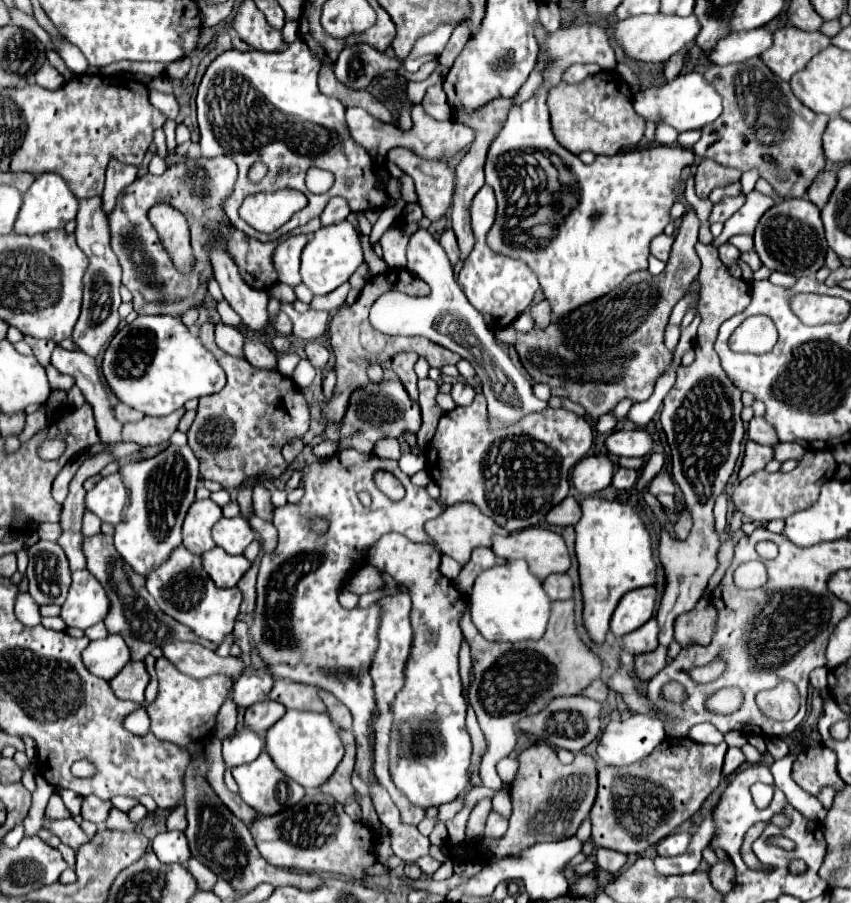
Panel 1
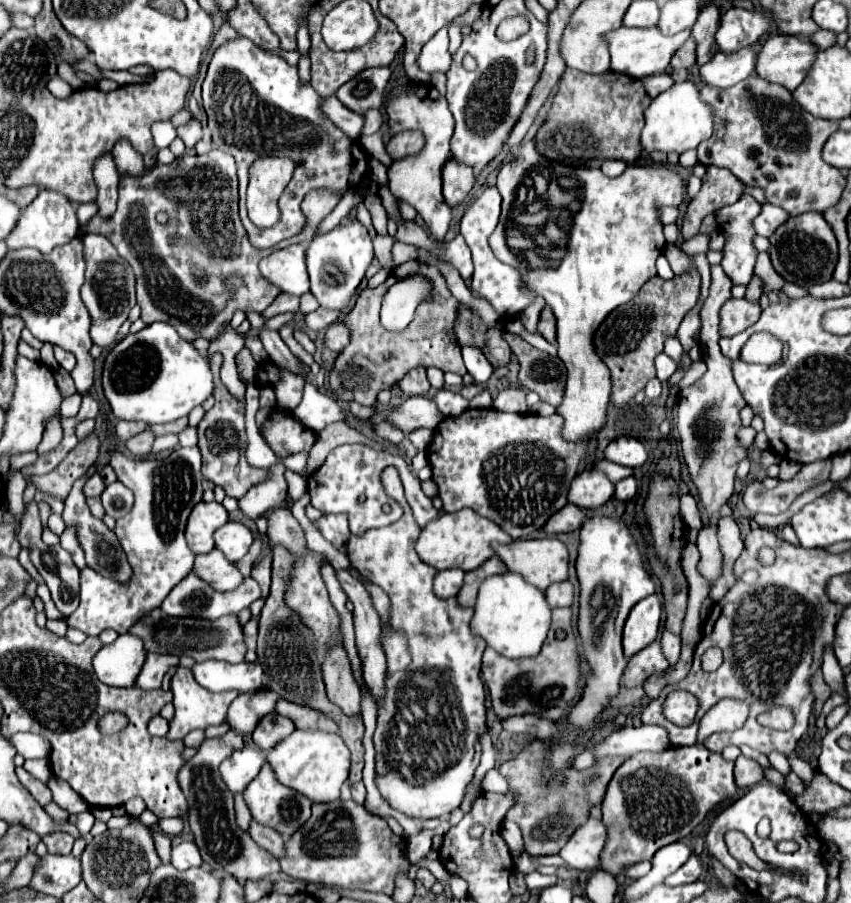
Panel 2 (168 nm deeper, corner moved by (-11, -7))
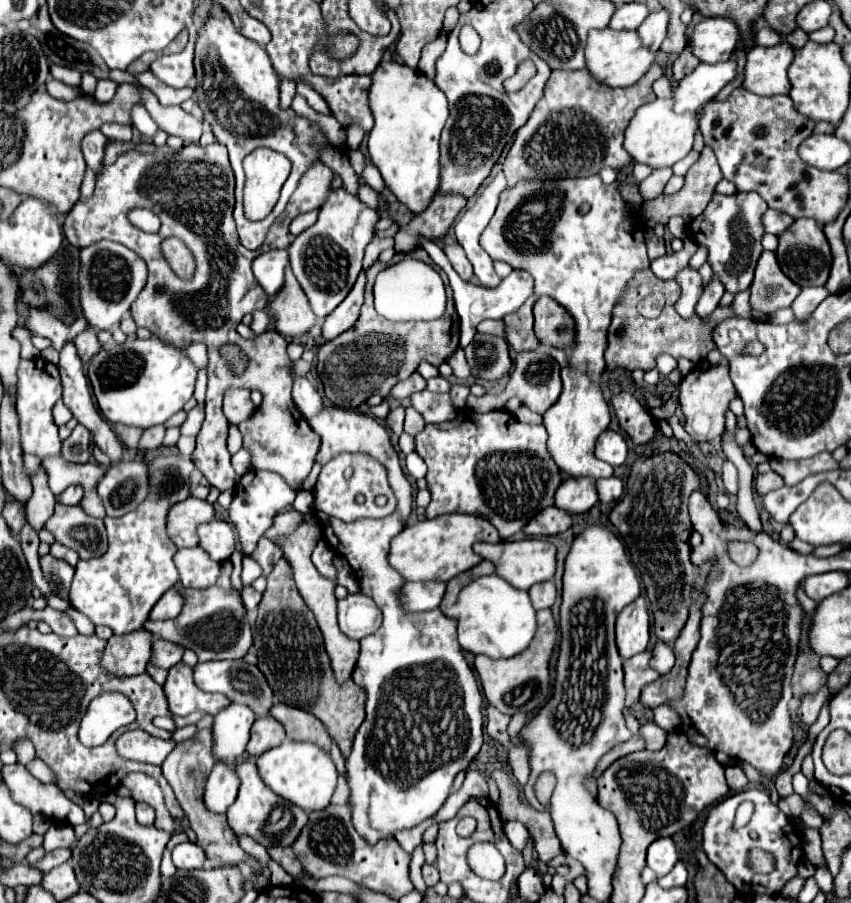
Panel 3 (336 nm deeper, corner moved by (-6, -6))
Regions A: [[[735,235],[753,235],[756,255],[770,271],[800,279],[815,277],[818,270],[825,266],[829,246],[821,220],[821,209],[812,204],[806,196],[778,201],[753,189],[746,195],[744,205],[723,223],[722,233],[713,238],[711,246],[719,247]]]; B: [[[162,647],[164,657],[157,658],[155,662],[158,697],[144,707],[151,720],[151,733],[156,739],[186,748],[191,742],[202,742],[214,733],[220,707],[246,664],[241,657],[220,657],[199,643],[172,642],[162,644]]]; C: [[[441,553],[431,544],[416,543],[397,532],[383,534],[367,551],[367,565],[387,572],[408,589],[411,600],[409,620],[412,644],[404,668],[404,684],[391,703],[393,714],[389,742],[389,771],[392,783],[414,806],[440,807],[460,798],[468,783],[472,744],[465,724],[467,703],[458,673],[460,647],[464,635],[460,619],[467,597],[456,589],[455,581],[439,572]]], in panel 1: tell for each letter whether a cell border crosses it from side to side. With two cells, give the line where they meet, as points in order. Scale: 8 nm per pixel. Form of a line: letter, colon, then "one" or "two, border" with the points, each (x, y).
A: two, border (778, 201), (759, 218), (753, 235)
B: two, border (164, 657), (186, 675), (203, 678), (221, 673), (228, 675), (233, 680)
C: one

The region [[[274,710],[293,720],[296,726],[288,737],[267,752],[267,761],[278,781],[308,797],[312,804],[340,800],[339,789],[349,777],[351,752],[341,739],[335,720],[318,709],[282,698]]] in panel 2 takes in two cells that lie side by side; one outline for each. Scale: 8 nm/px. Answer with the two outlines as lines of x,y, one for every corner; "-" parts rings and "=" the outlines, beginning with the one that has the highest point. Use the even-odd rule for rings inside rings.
280,698
274,709
277,713
293,720
296,729
320,729
337,733
339,727
333,718
308,705
300,705
=
294,729
288,737
267,752
267,761
280,783
299,791
314,804
340,800
339,789
349,777
351,752
338,732

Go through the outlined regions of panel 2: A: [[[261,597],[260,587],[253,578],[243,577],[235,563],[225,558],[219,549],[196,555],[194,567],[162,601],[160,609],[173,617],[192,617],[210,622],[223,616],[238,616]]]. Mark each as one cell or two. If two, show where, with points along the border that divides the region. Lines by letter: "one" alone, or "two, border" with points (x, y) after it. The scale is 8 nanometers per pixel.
A: two, border (192, 570), (208, 584), (222, 591), (236, 588), (245, 578)

